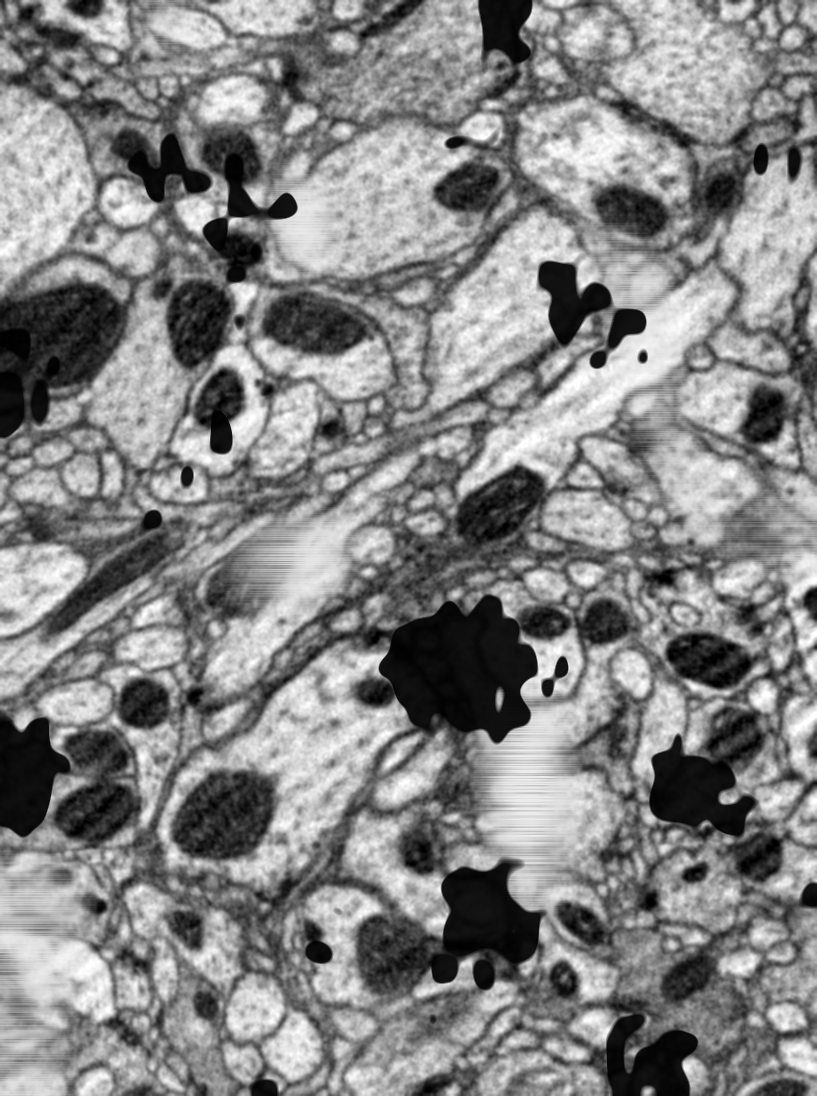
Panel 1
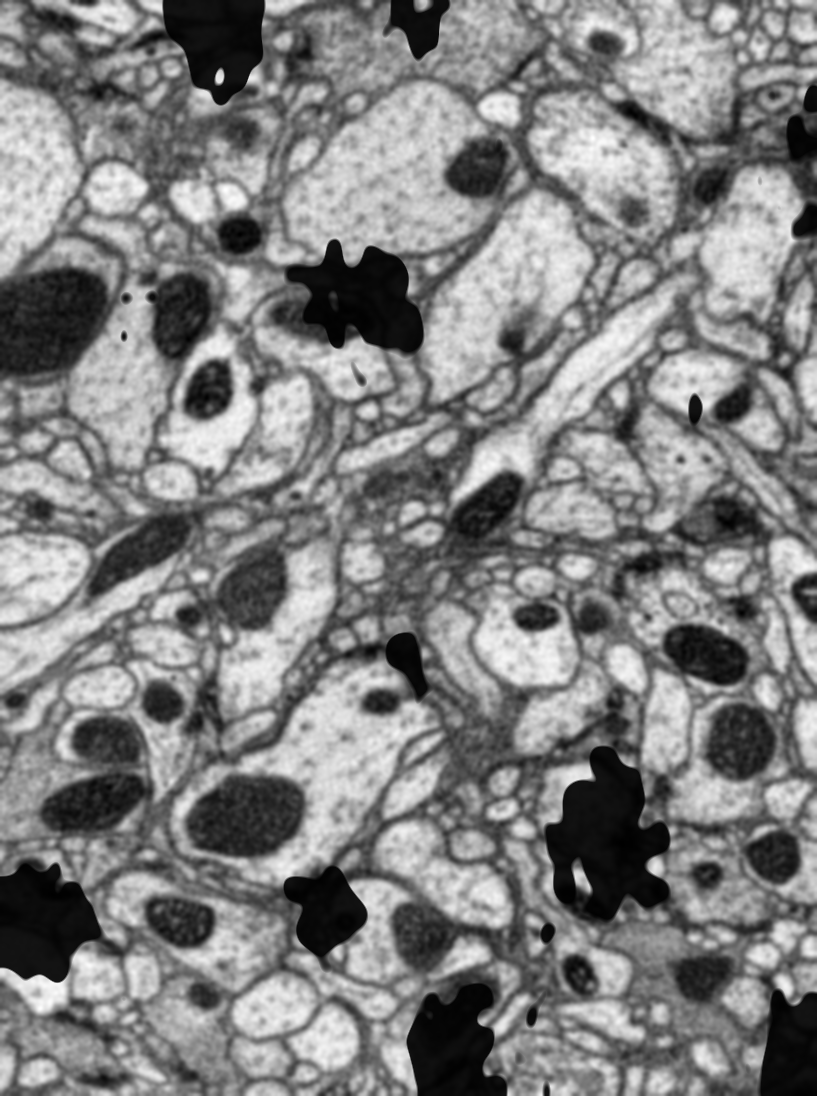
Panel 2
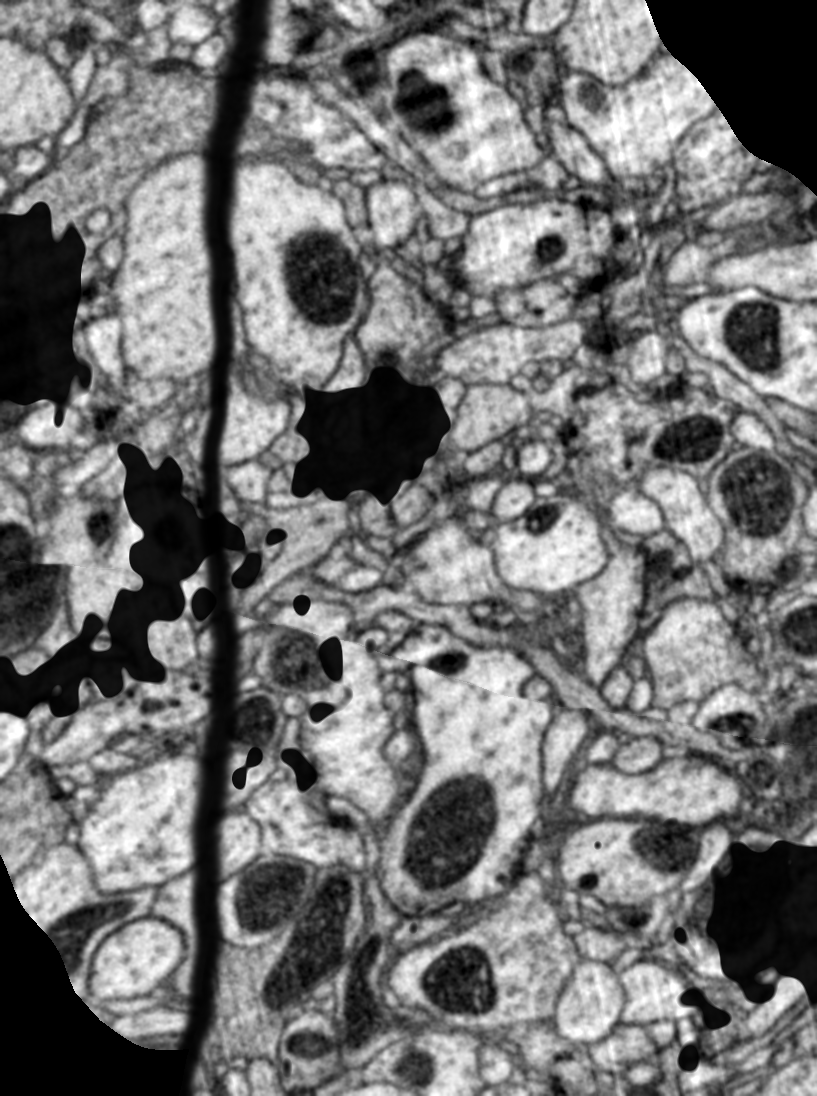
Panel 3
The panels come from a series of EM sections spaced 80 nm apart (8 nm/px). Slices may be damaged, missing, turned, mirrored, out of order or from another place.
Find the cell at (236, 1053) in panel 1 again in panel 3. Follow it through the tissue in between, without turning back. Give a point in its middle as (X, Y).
(628, 1044)

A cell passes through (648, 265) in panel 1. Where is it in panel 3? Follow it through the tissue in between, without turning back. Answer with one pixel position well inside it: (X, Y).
(394, 214)

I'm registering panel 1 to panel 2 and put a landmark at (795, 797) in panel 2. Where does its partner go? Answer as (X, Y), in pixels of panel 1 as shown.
(781, 799)

